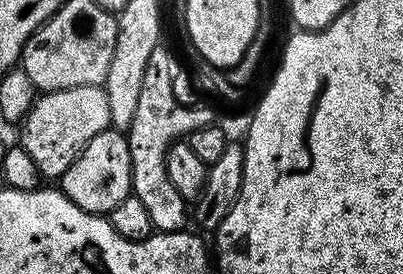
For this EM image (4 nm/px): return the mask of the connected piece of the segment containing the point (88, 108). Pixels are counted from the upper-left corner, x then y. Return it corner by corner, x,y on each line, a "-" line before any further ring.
78,85
74,89
45,91
33,98
32,107
25,113
19,128
19,146
30,153
30,161
40,170
41,176
48,181
59,180
70,169
72,162
80,156
82,149
98,133
112,127
110,106
105,88
100,85

